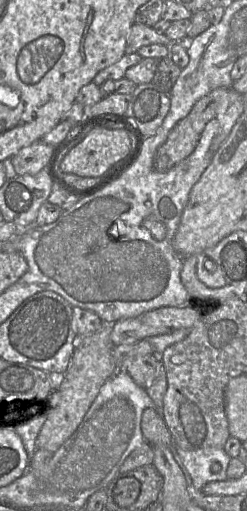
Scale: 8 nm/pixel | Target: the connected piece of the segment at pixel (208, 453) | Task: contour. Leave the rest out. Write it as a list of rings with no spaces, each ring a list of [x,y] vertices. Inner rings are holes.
[[[176,447],[176,450],[191,477],[195,491],[201,492],[203,486],[209,482],[228,479],[226,471],[231,458],[223,448],[204,447],[197,450],[184,450]],[[215,462],[221,465],[218,473],[213,473],[210,469]]]

